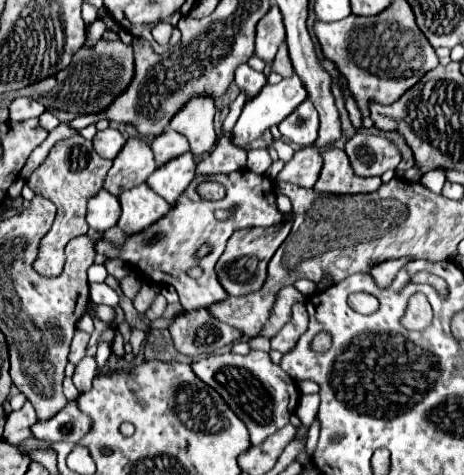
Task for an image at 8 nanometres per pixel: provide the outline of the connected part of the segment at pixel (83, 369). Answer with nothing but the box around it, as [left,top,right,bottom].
[73,356,97,394]

